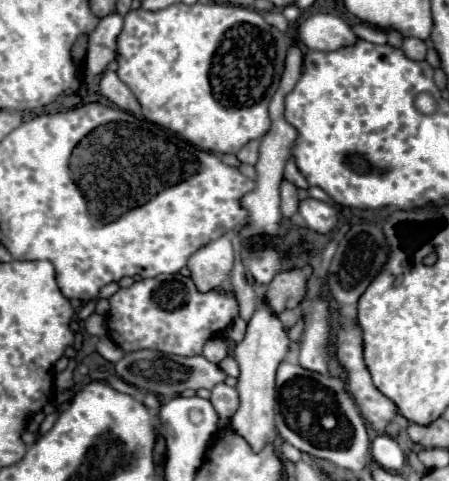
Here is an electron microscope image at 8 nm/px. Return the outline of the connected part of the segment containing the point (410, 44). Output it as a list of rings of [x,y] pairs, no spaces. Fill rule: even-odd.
[[[406,37],[404,43],[402,43],[402,51],[408,57],[414,57],[414,59],[424,59],[426,57],[426,45],[424,45],[422,39],[416,39],[416,37]]]

